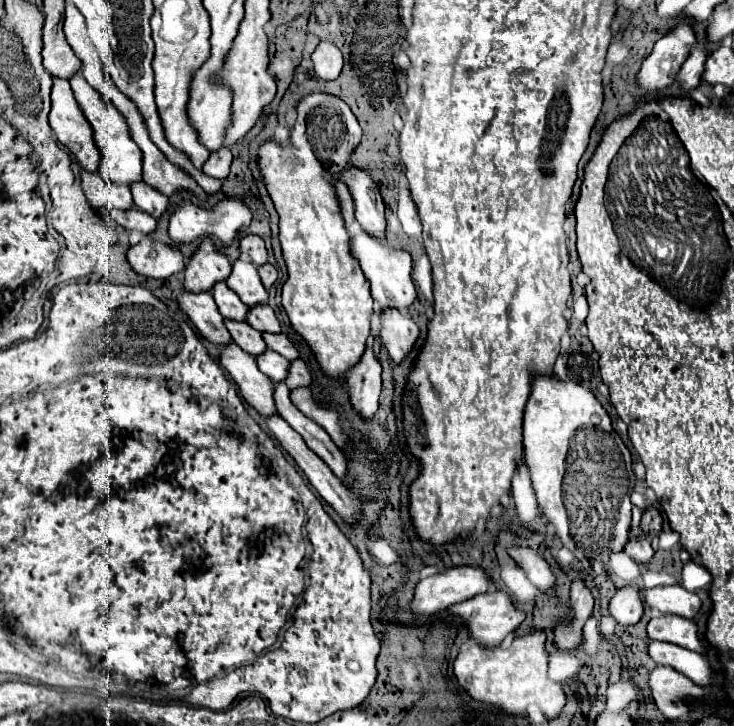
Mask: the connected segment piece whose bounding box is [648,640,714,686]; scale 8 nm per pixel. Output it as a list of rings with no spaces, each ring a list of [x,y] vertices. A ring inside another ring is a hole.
[[[656,640],[650,642],[648,654],[656,664],[670,666],[670,668],[678,670],[680,674],[684,674],[686,678],[690,678],[698,686],[712,686],[714,684],[714,666],[702,654],[696,654],[696,652],[686,650],[682,646],[656,642]]]

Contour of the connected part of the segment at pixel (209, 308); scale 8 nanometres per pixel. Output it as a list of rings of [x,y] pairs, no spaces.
[[[184,292],[180,298],[180,308],[188,314],[188,318],[194,322],[194,326],[200,330],[200,334],[218,344],[218,346],[226,346],[232,342],[226,326],[224,326],[224,318],[218,312],[218,306],[212,298],[212,294],[188,294]]]

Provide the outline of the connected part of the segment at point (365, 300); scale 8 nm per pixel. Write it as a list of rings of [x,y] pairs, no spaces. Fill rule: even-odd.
[[[312,92],[302,96],[296,112],[298,118],[290,130],[288,146],[282,146],[276,138],[268,138],[258,148],[258,168],[280,216],[278,238],[288,268],[288,280],[282,288],[282,306],[294,330],[308,342],[308,346],[316,354],[320,368],[328,376],[342,376],[364,354],[372,314],[370,284],[366,282],[358,260],[350,252],[350,234],[344,228],[338,196],[334,190],[336,176],[350,164],[350,154],[360,144],[362,128],[348,104],[342,98],[326,92]]]

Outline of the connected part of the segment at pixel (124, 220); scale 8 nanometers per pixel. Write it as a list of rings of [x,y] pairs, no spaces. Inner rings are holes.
[[[136,208],[126,210],[126,212],[112,210],[112,212],[106,214],[106,218],[116,220],[126,230],[138,230],[142,234],[152,234],[156,230],[156,220],[152,216],[148,216],[148,214],[144,214],[142,210],[136,210]]]

